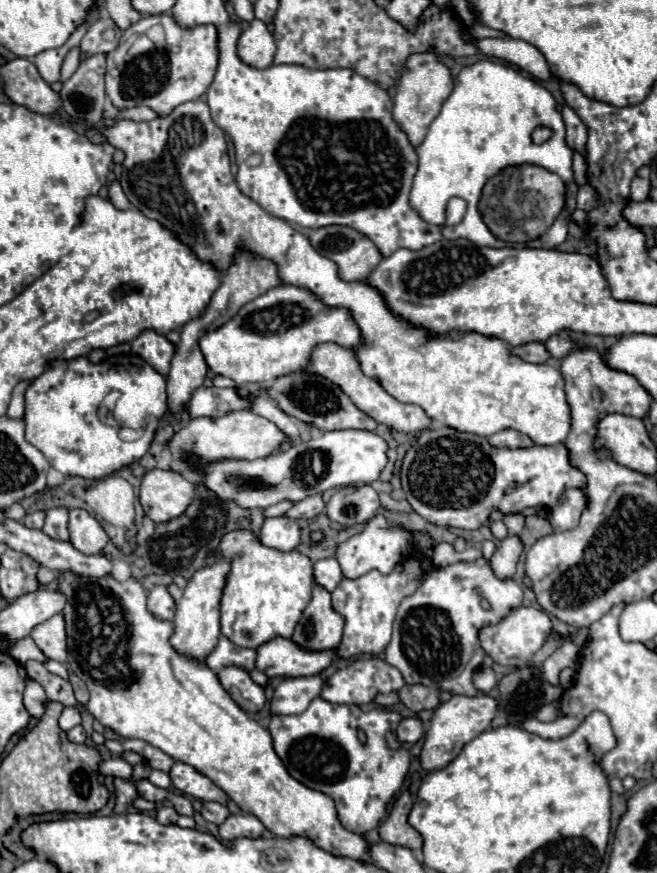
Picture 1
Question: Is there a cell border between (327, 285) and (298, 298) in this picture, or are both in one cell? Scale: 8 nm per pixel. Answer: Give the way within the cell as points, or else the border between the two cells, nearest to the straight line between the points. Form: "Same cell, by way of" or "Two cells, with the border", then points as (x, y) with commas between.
Two cells, with the border (283, 284), (309, 289), (330, 307), (345, 307), (349, 309), (362, 334), (362, 344), (353, 349)

